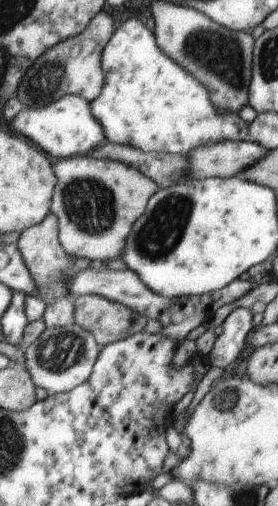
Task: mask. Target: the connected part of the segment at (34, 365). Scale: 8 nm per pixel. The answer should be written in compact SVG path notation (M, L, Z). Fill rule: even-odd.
M73 323L71 325L61 327L45 328L45 331L35 339L35 341L26 346L25 350L25 367L31 374L31 379L39 388L47 391L48 395L57 394L59 392L67 392L86 382L94 371L94 365L98 361L98 356L101 354L101 347L95 341L94 335L85 331L84 327Z

